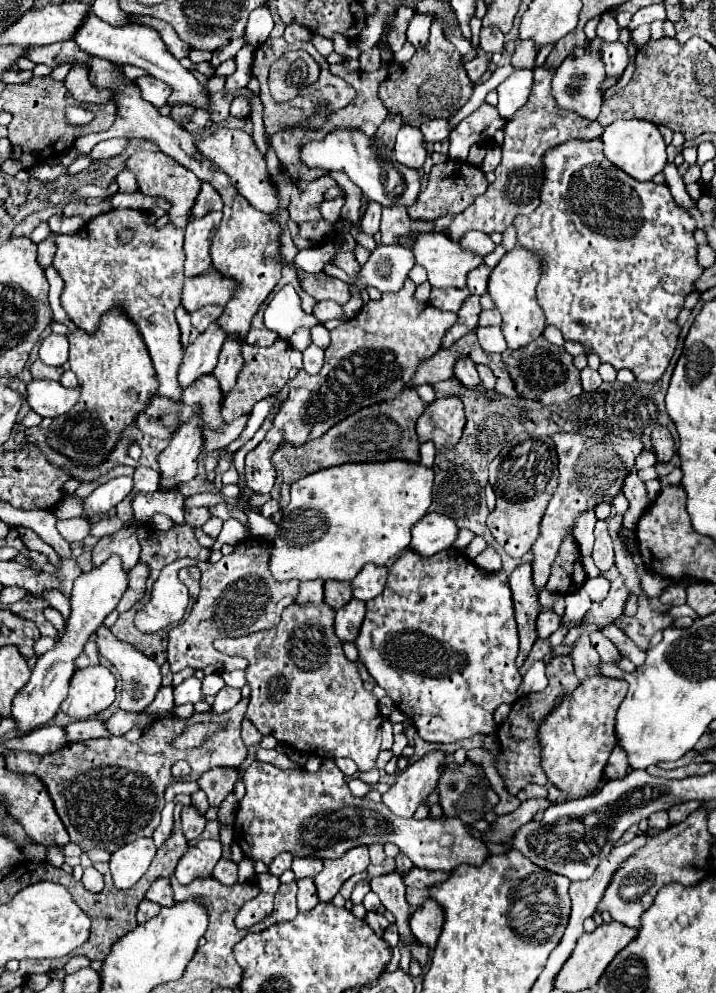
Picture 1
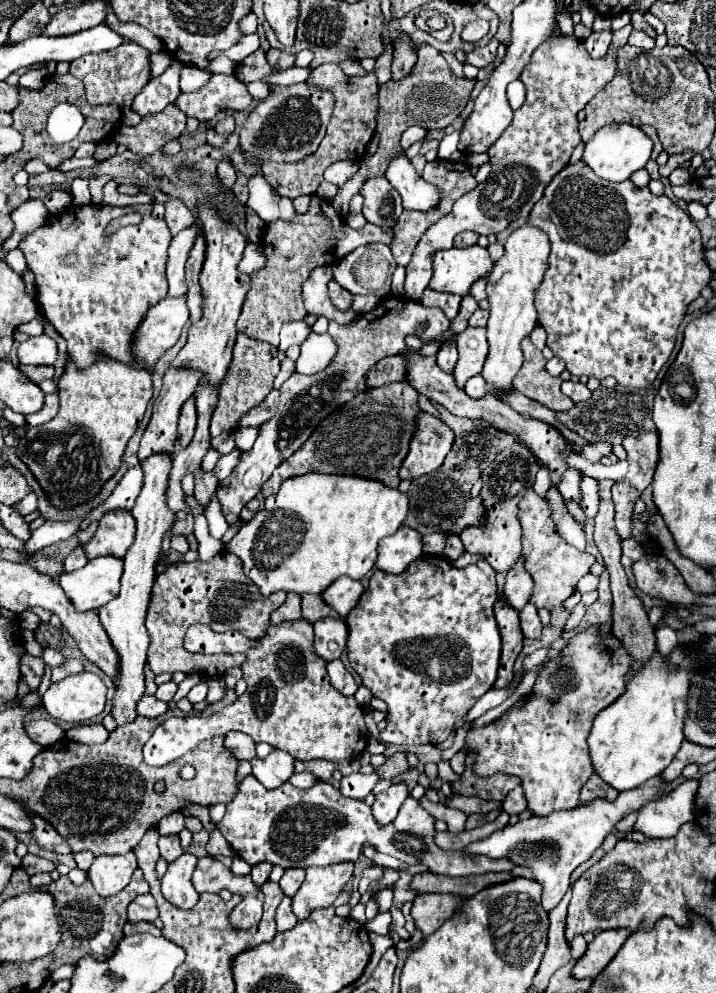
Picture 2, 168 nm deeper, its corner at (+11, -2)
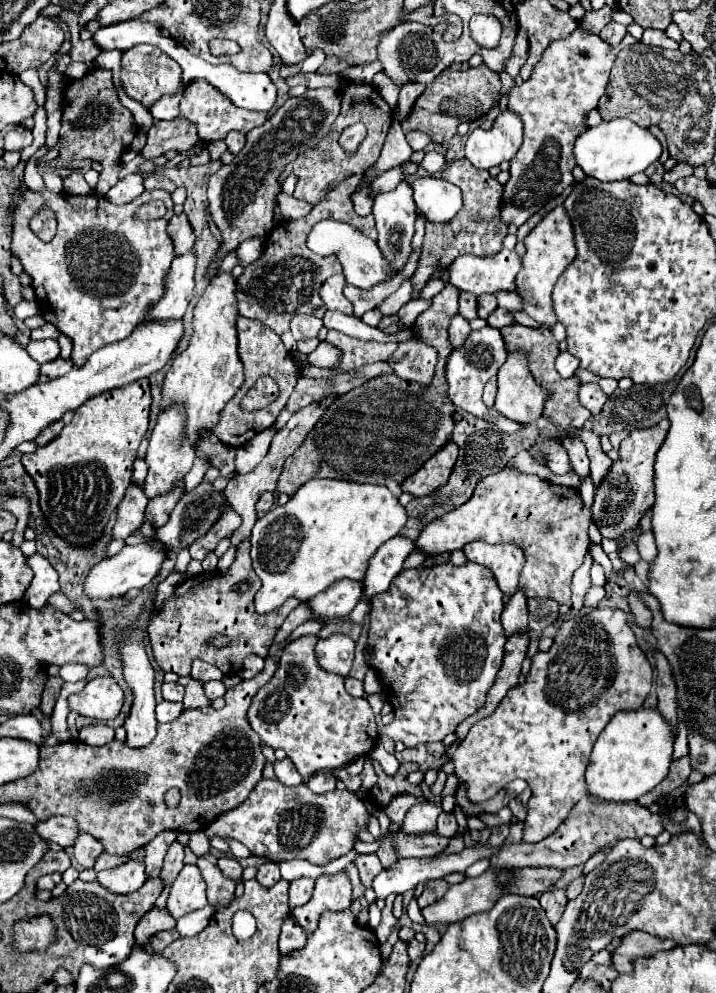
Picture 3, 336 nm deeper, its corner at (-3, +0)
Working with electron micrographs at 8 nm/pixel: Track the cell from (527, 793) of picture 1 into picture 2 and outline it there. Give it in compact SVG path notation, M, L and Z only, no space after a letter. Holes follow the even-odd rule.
M515 787L503 801L503 811L509 815L519 815L521 811L525 811L525 807L527 807L527 801L521 787Z

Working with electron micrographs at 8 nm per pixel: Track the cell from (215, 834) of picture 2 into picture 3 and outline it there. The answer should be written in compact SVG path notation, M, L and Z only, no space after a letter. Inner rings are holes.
M221 857L218 859L217 865L219 865L219 869L223 871L223 875L227 875L227 877L231 877L231 879L239 879L241 877L241 873L243 873L243 867L241 867L241 863L237 861L237 859L233 859L233 857Z

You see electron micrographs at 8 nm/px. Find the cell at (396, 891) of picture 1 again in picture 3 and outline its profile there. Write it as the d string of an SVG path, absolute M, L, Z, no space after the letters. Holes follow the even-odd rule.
M371 853L371 855L359 855L359 857L355 859L355 863L357 863L357 867L359 867L361 881L363 881L363 885L365 885L365 887L371 887L371 883L373 883L373 879L375 879L375 875L377 875L379 871L383 871L381 861L377 859L377 855L375 855L375 853Z

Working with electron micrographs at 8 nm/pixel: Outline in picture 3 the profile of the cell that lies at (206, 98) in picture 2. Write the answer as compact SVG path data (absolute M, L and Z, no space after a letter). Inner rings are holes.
M197 79L191 81L185 89L185 97L181 99L181 115L197 125L199 137L203 141L213 141L213 139L225 139L225 135L233 129L249 133L253 127L259 127L267 121L267 113L263 111L247 111L231 103L217 87L213 87L207 79Z

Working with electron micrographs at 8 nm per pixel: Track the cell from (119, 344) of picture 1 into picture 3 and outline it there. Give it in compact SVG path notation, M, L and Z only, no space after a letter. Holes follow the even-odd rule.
M147 379L133 381L125 387L115 387L111 391L105 391L103 395L95 395L85 401L81 407L77 407L73 421L67 423L55 439L51 439L43 447L37 447L35 453L23 455L21 463L39 487L41 511L45 513L49 525L65 539L71 539L71 543L91 543L101 537L109 515L125 497L125 491L131 483L137 449L149 429L149 409L151 389Z

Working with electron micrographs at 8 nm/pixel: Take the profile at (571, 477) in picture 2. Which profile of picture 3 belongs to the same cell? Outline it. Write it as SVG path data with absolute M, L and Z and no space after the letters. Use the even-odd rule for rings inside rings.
M537 443L537 445L547 453L547 467L555 475L565 475L565 473L573 471L569 455L561 445L557 445L557 443Z

